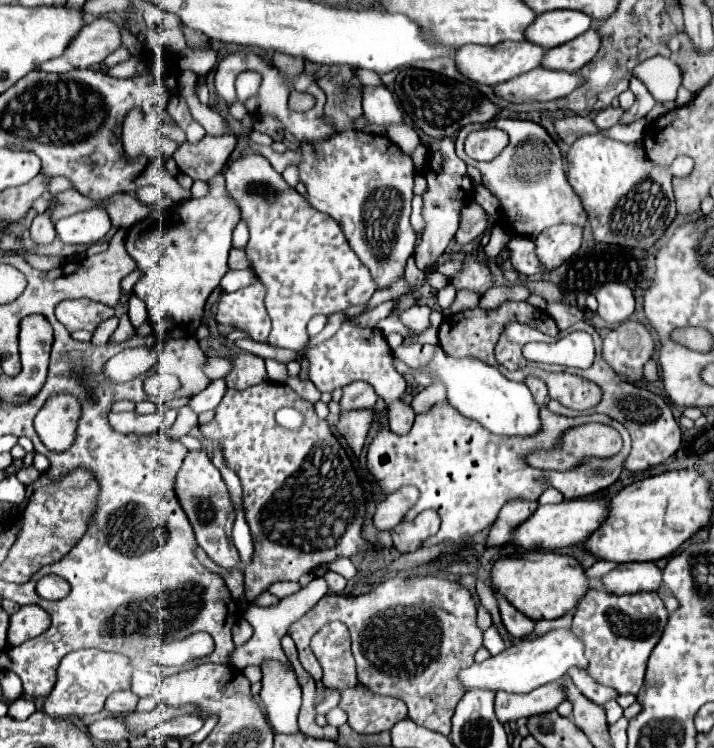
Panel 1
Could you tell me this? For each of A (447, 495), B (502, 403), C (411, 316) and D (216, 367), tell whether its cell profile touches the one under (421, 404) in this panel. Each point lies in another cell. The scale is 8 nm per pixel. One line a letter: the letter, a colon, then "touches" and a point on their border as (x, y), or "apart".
A: touches (432, 408)
B: touches (445, 388)
C: apart
D: apart

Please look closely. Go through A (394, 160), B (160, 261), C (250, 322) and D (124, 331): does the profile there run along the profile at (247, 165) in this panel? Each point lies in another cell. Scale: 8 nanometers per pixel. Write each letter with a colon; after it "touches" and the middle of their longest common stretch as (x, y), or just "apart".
A: touches (346, 240)
B: touches (229, 197)
C: touches (266, 308)
D: apart

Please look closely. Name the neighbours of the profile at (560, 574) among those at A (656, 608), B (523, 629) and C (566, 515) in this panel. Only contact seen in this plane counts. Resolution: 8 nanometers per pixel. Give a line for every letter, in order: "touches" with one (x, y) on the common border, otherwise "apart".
A: touches (581, 597)
B: touches (514, 606)
C: touches (537, 549)

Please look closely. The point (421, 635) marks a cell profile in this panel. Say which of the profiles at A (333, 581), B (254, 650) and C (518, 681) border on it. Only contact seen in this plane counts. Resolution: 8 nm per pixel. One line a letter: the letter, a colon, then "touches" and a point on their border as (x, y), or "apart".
A: touches (336, 593)
B: touches (305, 613)
C: touches (457, 675)

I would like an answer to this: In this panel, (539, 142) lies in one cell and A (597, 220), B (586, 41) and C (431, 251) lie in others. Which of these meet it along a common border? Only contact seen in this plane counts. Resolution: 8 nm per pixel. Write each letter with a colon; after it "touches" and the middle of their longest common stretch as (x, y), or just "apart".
A: touches (574, 191)
B: apart
C: touches (456, 153)

